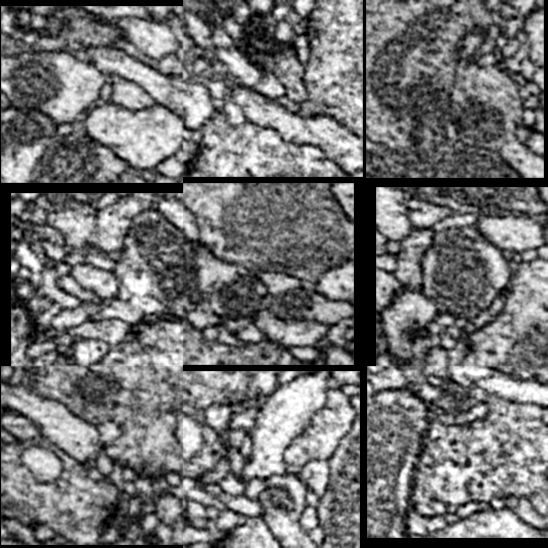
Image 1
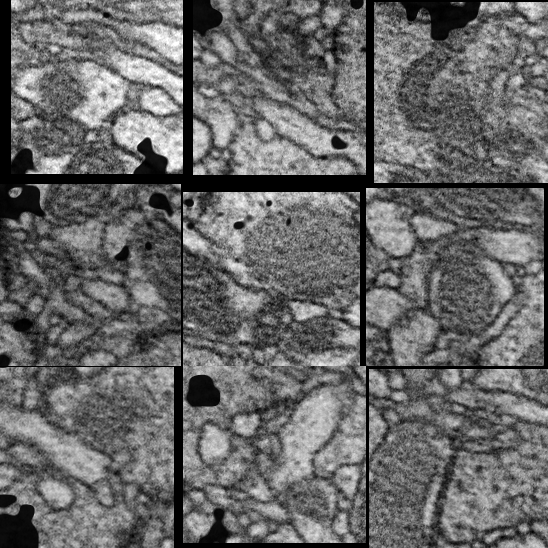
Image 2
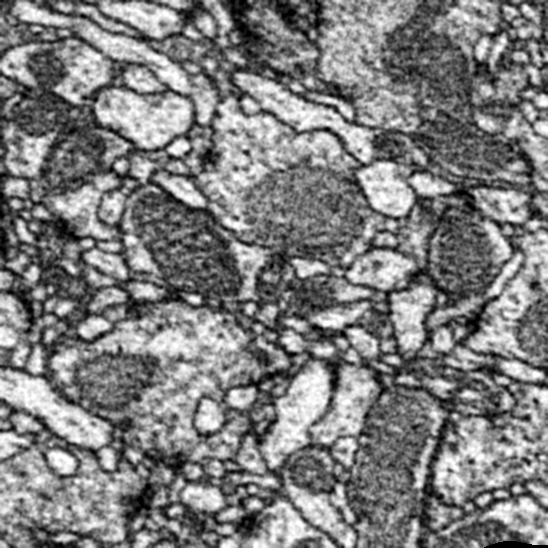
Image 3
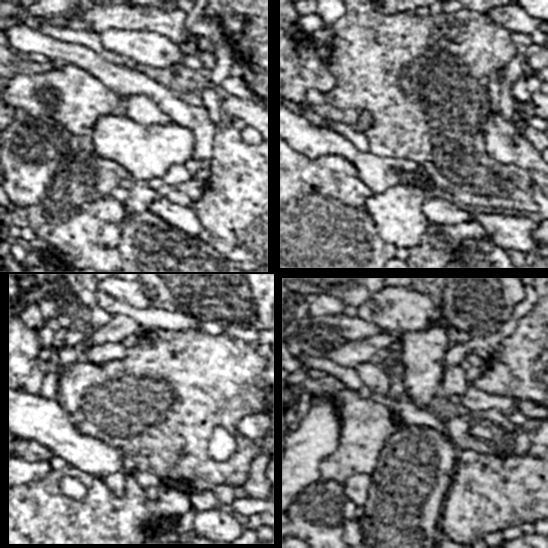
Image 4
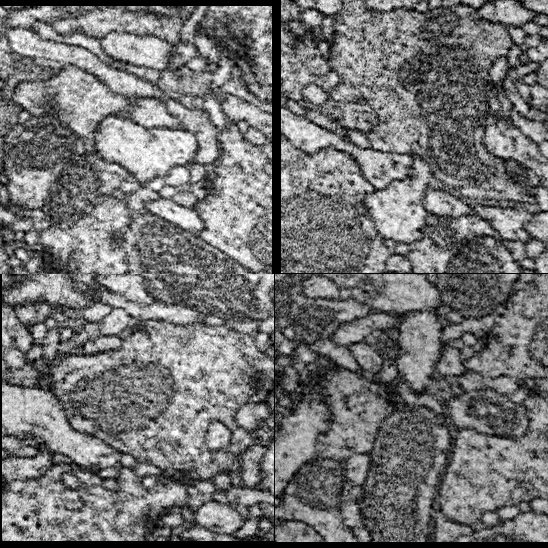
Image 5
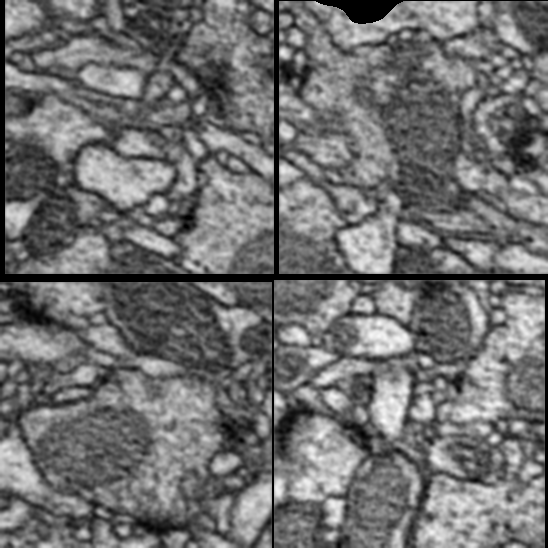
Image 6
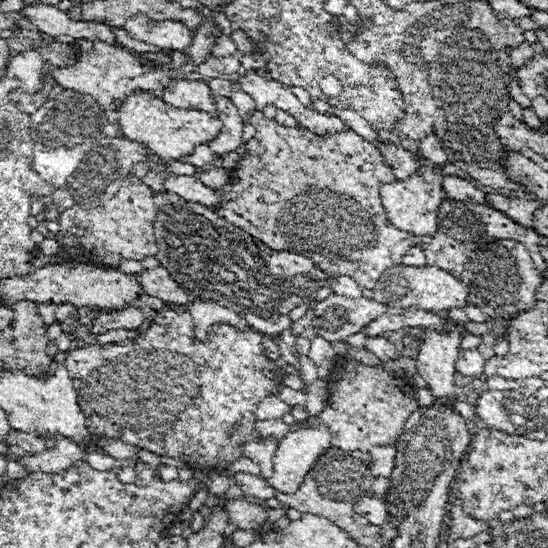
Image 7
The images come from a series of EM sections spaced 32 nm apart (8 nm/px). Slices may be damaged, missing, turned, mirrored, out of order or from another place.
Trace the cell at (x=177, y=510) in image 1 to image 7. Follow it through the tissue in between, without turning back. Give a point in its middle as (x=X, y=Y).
(x=243, y=515)

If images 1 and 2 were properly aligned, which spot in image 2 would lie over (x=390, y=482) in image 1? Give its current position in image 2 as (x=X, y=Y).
(x=417, y=510)

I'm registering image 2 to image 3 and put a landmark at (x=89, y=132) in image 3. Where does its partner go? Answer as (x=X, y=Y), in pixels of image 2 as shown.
(x=106, y=154)

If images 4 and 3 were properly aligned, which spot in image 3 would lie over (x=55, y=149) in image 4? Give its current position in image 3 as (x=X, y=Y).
(x=55, y=121)

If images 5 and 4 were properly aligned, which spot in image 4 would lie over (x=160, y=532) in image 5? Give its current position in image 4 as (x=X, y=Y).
(x=161, y=539)

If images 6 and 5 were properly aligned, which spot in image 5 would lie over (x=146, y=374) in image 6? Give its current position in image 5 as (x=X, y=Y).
(x=174, y=324)

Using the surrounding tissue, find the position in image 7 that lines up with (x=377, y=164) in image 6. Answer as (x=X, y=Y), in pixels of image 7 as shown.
(x=423, y=121)

